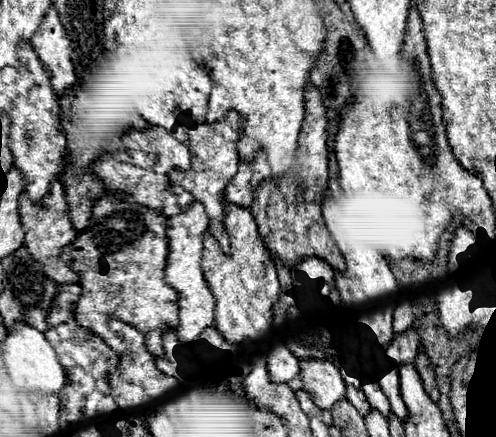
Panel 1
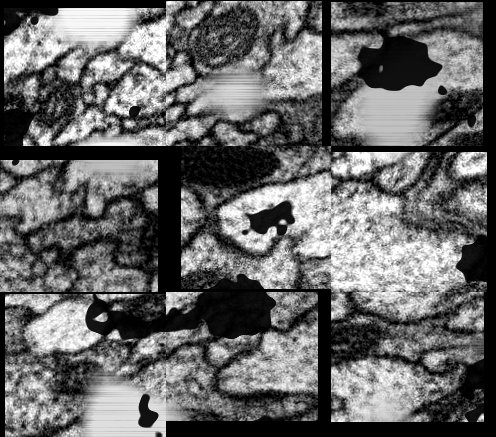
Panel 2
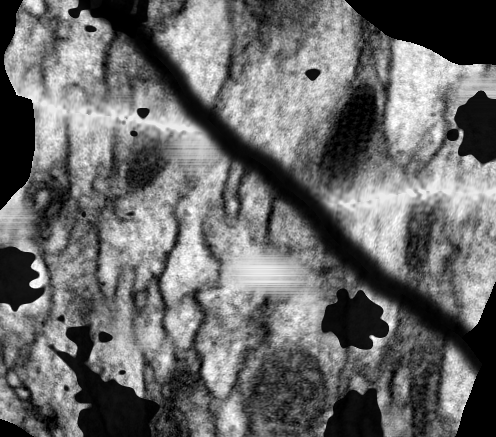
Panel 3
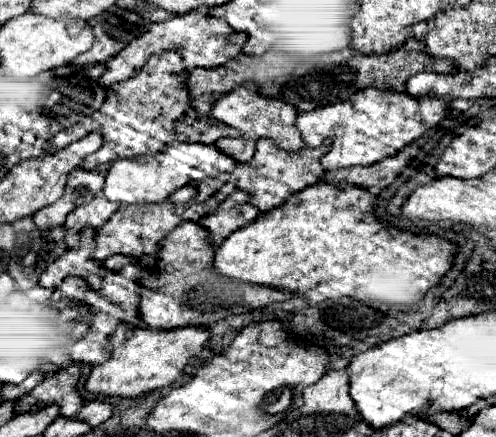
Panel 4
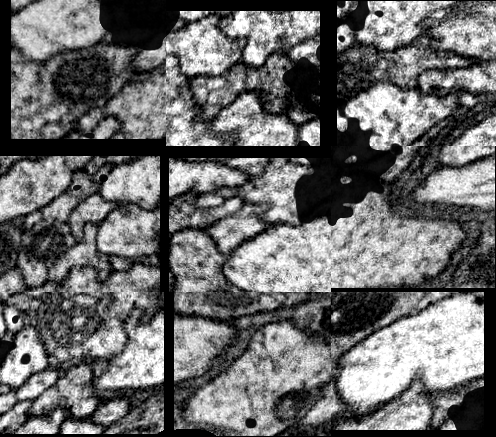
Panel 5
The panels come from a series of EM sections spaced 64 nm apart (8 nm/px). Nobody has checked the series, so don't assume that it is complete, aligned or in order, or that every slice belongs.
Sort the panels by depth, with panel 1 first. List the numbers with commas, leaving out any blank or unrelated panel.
1, 3, 2, 5, 4

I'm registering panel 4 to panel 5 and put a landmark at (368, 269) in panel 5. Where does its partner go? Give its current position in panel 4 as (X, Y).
(371, 272)

